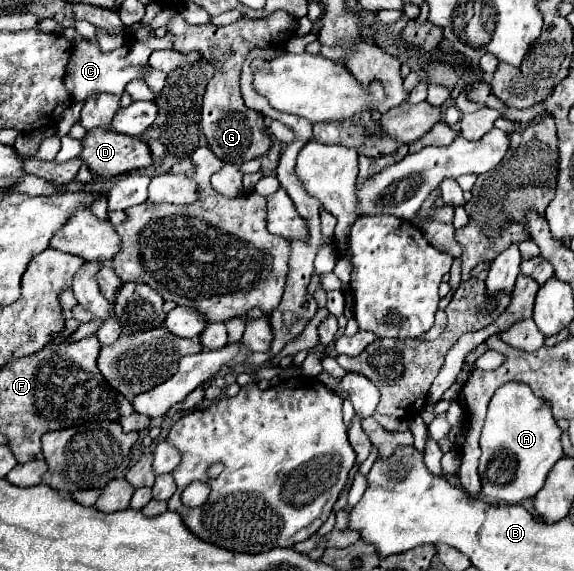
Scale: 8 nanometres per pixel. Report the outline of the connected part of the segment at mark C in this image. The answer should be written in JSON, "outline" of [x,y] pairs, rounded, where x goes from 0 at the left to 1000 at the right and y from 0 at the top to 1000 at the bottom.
{"outline":[[[291,56],[291,60],[275,67],[268,63],[260,72],[237,72],[226,81],[211,81],[207,88],[200,91],[176,91],[169,84],[169,77],[159,77],[159,74],[141,74],[131,81],[127,95],[124,95],[124,105],[120,105],[120,116],[117,116],[117,130],[113,130],[113,151],[117,158],[127,165],[127,175],[152,175],[155,165],[169,165],[169,161],[190,161],[190,165],[214,165],[218,151],[235,140],[235,137],[246,137],[256,144],[256,151],[267,158],[267,161],[280,161],[284,147],[287,147],[287,137],[291,130],[287,126],[277,126],[270,123],[267,116],[260,116],[260,95],[267,88],[275,86],[301,86],[303,63]]]}

